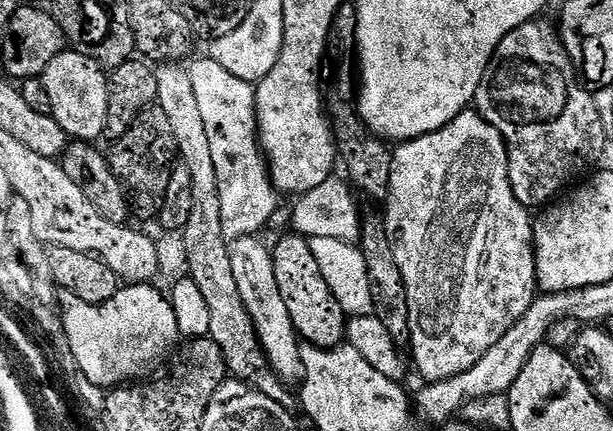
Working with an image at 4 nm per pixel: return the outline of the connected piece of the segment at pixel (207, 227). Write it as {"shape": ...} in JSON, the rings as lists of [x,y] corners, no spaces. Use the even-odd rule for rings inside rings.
{"shape":[[[163,63],[155,69],[157,79],[157,104],[165,111],[169,127],[173,127],[175,148],[181,158],[181,165],[187,168],[186,180],[191,182],[193,191],[193,211],[189,211],[189,221],[181,231],[183,249],[187,252],[189,275],[201,287],[201,295],[209,307],[209,336],[221,347],[225,355],[227,372],[236,381],[243,381],[249,387],[269,395],[277,403],[290,406],[291,393],[259,342],[257,331],[245,303],[241,303],[241,291],[237,291],[237,279],[233,279],[233,267],[229,263],[228,238],[223,235],[221,223],[221,199],[217,191],[217,171],[213,171],[213,154],[209,152],[209,139],[205,135],[205,125],[201,111],[197,108],[197,97],[193,95],[190,72],[179,63]]]}

